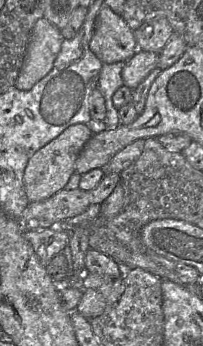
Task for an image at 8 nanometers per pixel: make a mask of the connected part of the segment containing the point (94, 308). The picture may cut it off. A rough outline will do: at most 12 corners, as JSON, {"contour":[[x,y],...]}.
{"contour":[[123,276],[84,289],[75,311],[88,320],[116,305]]}

